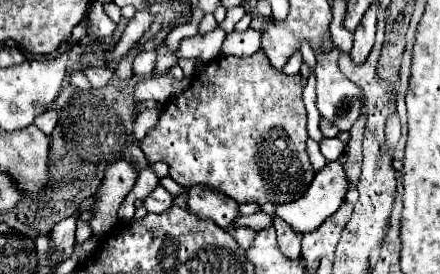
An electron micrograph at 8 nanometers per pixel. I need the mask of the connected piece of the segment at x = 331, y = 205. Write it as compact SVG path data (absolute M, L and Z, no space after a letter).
M340 160L336 162L328 162L316 176L314 176L314 182L310 184L310 188L306 190L306 194L302 198L298 198L296 202L288 202L288 204L278 204L276 206L276 216L280 216L282 220L286 220L298 234L306 234L306 232L312 232L316 230L328 216L332 216L340 204L344 202L346 198L346 192L348 192L348 176L344 172L344 164Z

